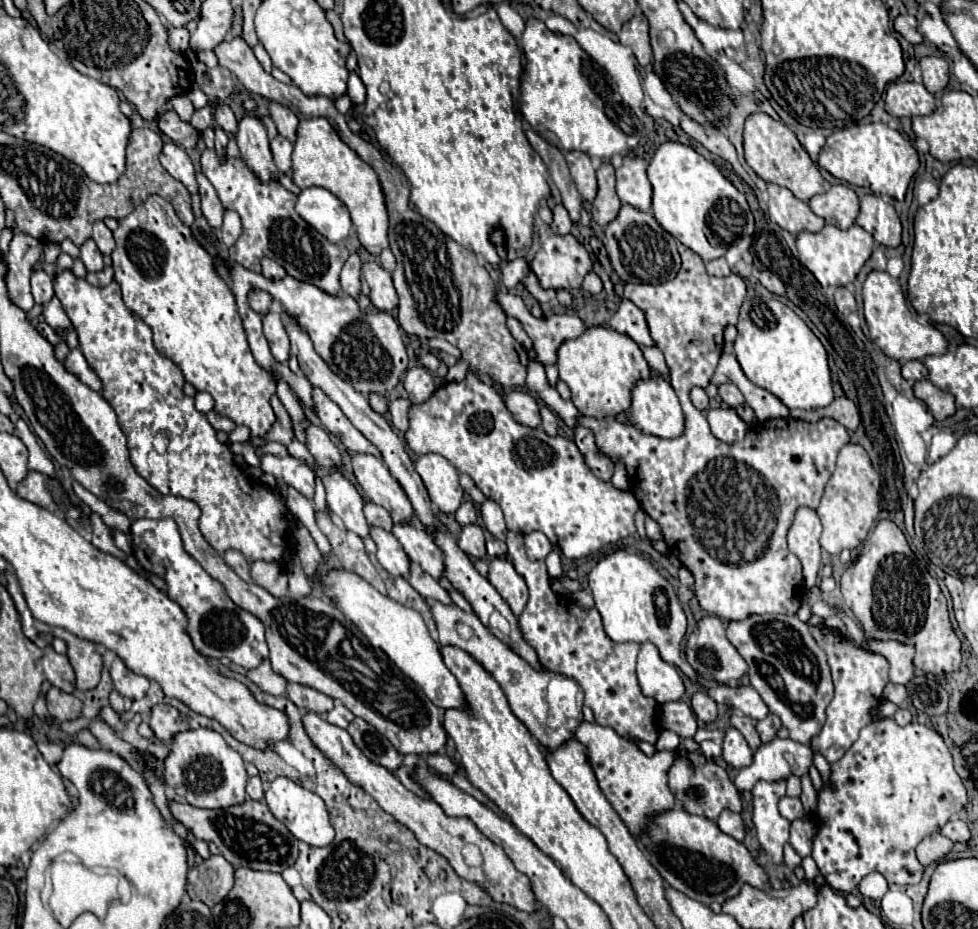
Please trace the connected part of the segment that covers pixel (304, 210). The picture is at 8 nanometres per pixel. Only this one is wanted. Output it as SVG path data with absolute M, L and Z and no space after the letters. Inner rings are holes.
M324 188L302 190L296 202L296 212L334 244L340 244L350 234L352 220L346 206Z

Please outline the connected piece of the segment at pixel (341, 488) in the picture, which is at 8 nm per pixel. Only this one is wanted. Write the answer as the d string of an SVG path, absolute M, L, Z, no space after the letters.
M330 470L324 474L324 486L326 486L326 502L332 514L336 514L344 526L358 536L368 536L368 522L364 518L364 500L354 488L354 484L340 472Z

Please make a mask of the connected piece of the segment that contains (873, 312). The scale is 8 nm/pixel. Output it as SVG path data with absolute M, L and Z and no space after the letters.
M872 270L864 280L862 298L864 298L864 316L870 330L870 338L886 356L894 360L902 360L902 358L924 360L926 356L946 352L946 340L942 332L938 332L930 324L920 324L916 316L910 314L910 308L906 304L898 278L892 278L888 272Z

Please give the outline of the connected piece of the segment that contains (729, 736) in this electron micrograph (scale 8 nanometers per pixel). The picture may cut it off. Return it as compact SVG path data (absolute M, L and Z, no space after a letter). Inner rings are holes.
M728 728L724 734L724 744L722 744L722 758L728 762L728 766L740 770L750 766L752 760L752 750L744 736L736 728Z

